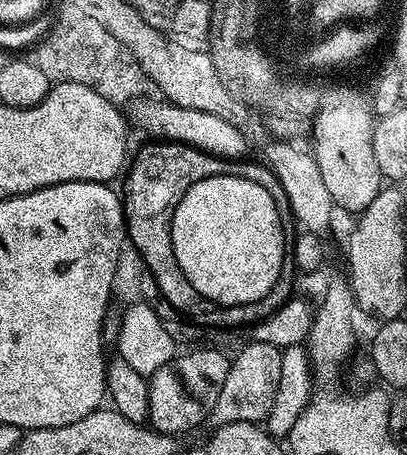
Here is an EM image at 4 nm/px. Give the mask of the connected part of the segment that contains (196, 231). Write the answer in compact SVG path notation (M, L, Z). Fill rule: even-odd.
M218 175L197 181L170 212L177 265L208 304L238 309L261 301L281 273L282 221L272 195L257 181Z

